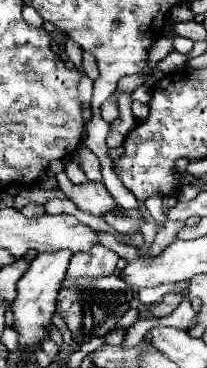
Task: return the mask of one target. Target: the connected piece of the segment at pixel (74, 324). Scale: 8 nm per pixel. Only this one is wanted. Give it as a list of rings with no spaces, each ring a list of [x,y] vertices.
[[[114,274],[106,278],[78,278],[78,284],[72,284],[72,286],[62,284],[56,312],[64,316],[66,326],[72,332],[72,340],[76,344],[82,344],[90,338],[108,334],[116,326],[118,316],[124,316],[124,312],[130,308],[132,296],[134,296],[134,290]]]

